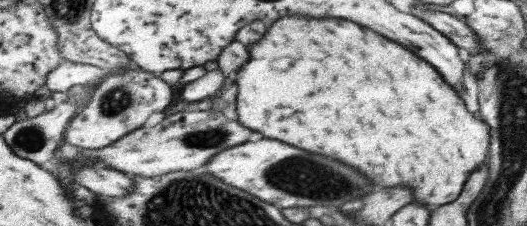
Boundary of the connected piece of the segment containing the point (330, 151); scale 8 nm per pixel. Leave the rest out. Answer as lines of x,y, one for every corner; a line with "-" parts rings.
284,17
278,23
274,23
272,29
266,33
266,37
252,47
252,57
242,67
242,71
240,71
240,75
236,79
238,85
240,85
238,87
236,112
237,115
240,115
238,120
242,125
264,133
264,137
268,137
268,139
282,139
284,143
306,149
310,153
318,153
318,155
338,159
338,161
362,171
376,185
382,185
382,187
398,187
398,185
412,187
416,191
414,195
416,195
418,205
426,205
428,209
436,209
436,207
430,207
430,205
444,205
444,203
454,201
458,197
458,193
462,191
462,185
468,179
470,171
480,167
488,158
490,134
488,125
481,119
475,118
475,115
465,108
462,98
434,69
432,64
420,59
418,55
413,51
408,51
406,47
398,45
396,41
390,41
384,35
378,35
376,31
366,29
362,25
356,25
352,21
346,21
346,19

